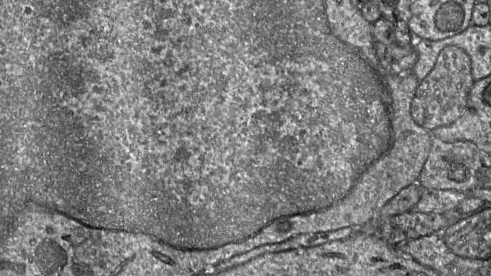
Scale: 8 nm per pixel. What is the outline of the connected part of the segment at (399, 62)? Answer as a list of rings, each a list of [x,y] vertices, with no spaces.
[[[380,17],[372,27],[373,40],[377,43],[376,53],[381,65],[394,73],[412,72],[417,61],[413,46],[400,46],[396,43],[390,23]]]

